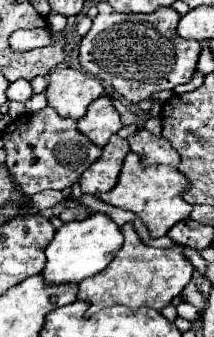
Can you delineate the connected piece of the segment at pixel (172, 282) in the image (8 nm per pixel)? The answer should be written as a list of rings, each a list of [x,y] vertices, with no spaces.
[[[132,223],[122,225],[124,245],[118,251],[118,255],[110,261],[110,267],[102,271],[102,275],[94,275],[94,279],[86,279],[86,283],[78,285],[78,299],[88,301],[90,307],[86,311],[86,317],[94,315],[100,309],[112,307],[112,305],[124,305],[130,309],[138,307],[150,307],[162,311],[172,297],[180,295],[182,289],[190,283],[194,267],[184,257],[182,249],[154,249],[142,243],[142,239],[136,235]]]

